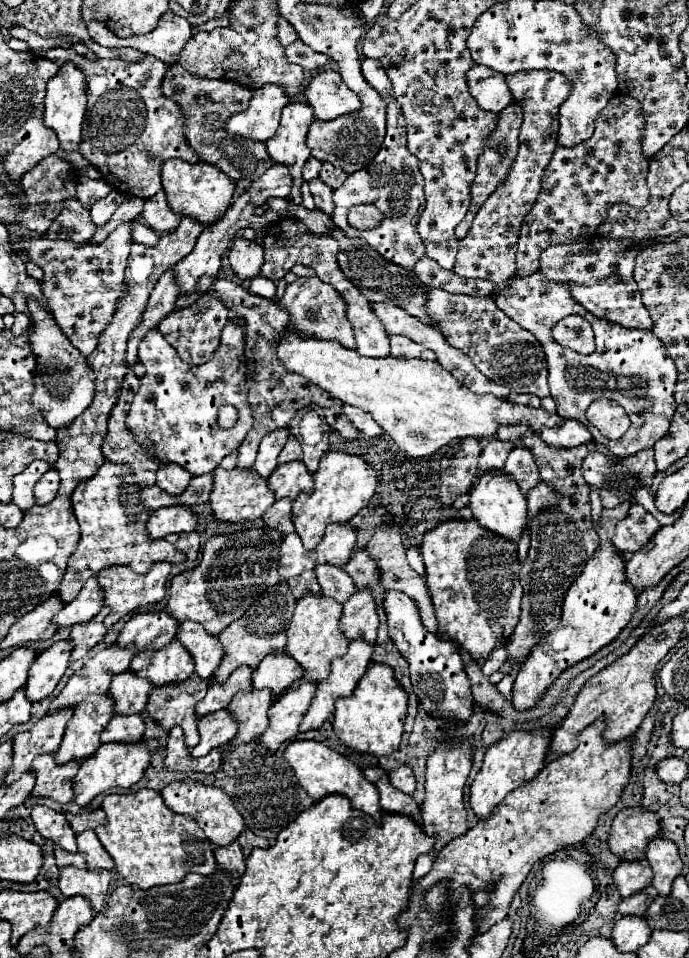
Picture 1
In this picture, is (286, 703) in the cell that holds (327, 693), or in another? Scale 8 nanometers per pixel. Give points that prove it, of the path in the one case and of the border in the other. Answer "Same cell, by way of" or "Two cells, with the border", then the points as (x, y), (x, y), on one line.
Two cells, with the border (299, 732), (300, 723), (302, 723), (302, 719), (306, 716), (306, 711), (310, 708), (312, 699), (314, 699), (315, 697), (318, 688), (318, 683)

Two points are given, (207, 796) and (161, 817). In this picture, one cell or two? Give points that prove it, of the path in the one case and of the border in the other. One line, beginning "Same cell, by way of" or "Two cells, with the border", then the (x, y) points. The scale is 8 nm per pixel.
Two cells, with the border (160, 792), (167, 808), (170, 808), (171, 812), (181, 813), (194, 818), (206, 834), (207, 840), (210, 840), (214, 847)

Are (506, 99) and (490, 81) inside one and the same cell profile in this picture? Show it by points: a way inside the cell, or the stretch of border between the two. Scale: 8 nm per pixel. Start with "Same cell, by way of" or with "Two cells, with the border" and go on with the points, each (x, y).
Same cell, by way of (498, 91)

